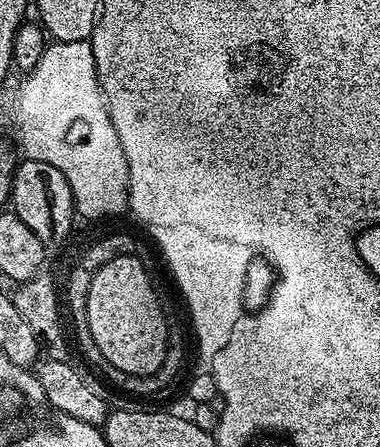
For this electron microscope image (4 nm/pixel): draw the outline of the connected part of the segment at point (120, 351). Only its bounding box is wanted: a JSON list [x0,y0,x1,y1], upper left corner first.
[86,255,168,377]

